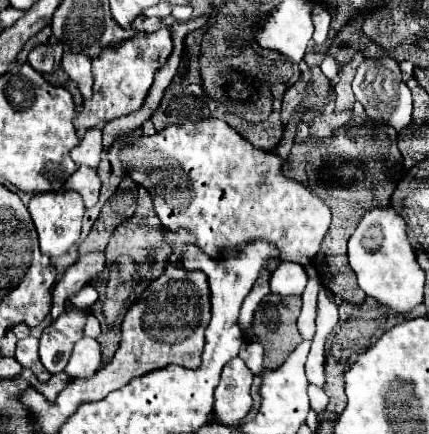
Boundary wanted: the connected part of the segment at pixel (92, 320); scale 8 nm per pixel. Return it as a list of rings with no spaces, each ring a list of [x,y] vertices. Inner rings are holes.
[[[89,314],[89,316],[87,316],[87,322],[85,322],[85,326],[83,326],[83,334],[89,336],[89,338],[97,338],[101,332],[102,329],[101,326],[99,326],[99,320],[97,320],[93,314]]]

